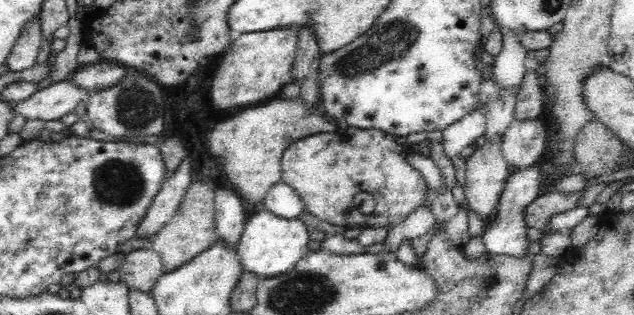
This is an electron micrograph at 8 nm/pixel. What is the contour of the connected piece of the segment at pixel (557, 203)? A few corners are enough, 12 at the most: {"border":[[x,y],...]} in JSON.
{"border":[[583,190],[538,196],[524,210],[528,228],[545,228],[559,212],[577,207]]}

